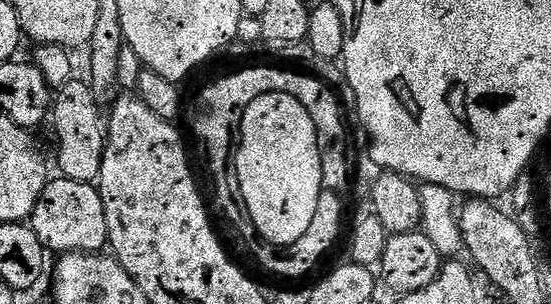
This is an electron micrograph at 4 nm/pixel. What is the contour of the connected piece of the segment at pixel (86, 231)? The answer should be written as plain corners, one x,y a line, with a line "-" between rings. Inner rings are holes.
59,176
58,181
51,180
47,184
46,190
42,193
42,198
38,200
38,205
32,214
32,227
36,235
46,246
47,250
55,254
63,253
96,253
107,248
110,231
108,229
108,219
106,218
106,204
102,201
102,194
89,181
74,181
71,177

